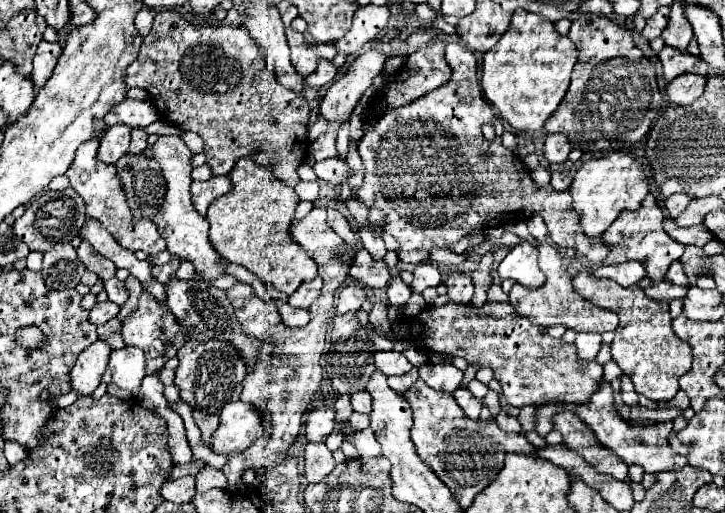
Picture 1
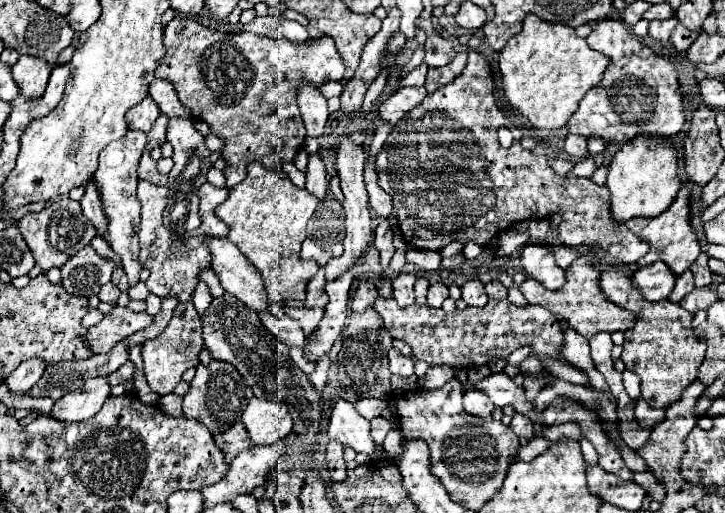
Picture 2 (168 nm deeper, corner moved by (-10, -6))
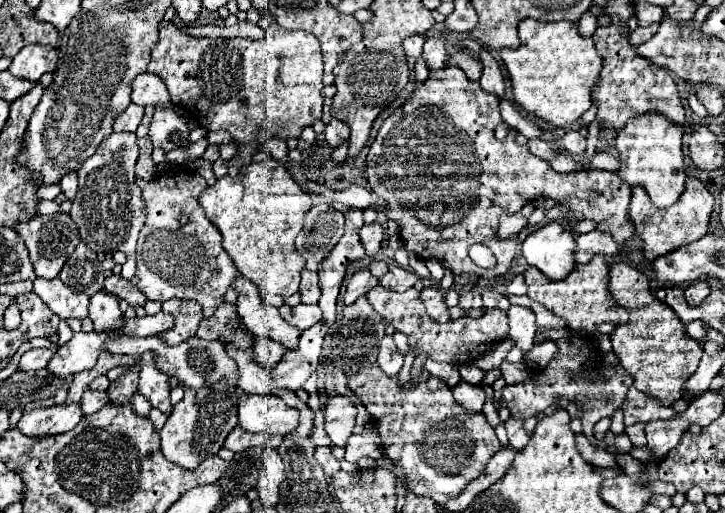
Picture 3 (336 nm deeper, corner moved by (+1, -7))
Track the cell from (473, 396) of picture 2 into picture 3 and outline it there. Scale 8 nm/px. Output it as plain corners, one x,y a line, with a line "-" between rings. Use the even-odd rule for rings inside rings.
460,382
452,388
454,392
454,400
464,406
466,410
470,412
482,412
482,406
484,406
484,390
478,386
478,384
470,384
470,382

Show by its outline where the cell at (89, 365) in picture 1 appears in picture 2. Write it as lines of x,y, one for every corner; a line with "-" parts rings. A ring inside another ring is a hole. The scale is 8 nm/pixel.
87,379
87,383
83,383
79,391
67,393
59,401
55,401
49,415
57,421
83,421
97,415
109,395
111,387
107,379

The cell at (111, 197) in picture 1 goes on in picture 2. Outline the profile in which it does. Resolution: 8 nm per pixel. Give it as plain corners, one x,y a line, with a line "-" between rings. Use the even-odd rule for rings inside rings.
139,181
139,201
141,201
141,225
139,225
139,241
141,241
141,255
139,261
143,267
149,269
149,279
145,285
149,291
157,297
177,297
181,303
187,303
193,299
195,287
199,283
199,275
205,269
211,269
211,251
203,245
205,239
213,237
227,237
229,227
217,219
215,207
227,199
229,191
219,189
211,183
203,183
199,187
199,199
201,199
201,225
199,229
187,234
177,235
182,237
173,239
176,235
163,225
163,187
155,187
149,181

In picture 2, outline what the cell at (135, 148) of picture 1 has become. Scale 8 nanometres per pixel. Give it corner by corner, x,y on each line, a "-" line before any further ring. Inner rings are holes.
159,115
157,121
153,123
151,131
147,133
147,147
145,149
155,149
155,147
161,147
161,143
165,143
165,129
167,129
167,121
169,117
167,115

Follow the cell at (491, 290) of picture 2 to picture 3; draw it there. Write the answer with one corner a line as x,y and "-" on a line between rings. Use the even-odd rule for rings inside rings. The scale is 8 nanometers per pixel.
484,290
482,300
484,300
484,308
502,308
502,310
510,308
508,298
504,294
498,294
498,292
492,292
492,290

